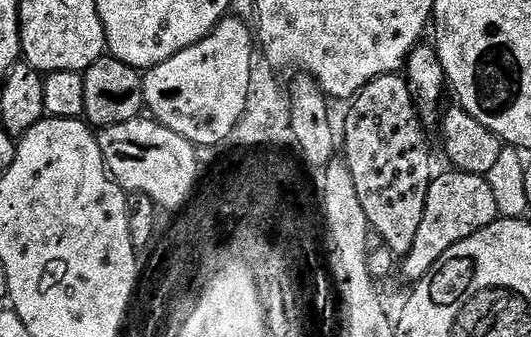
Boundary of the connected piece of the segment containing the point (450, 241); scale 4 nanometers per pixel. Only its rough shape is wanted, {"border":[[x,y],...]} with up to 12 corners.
{"border":[[436,174],[413,247],[418,283],[453,245],[498,218],[486,177]]}

